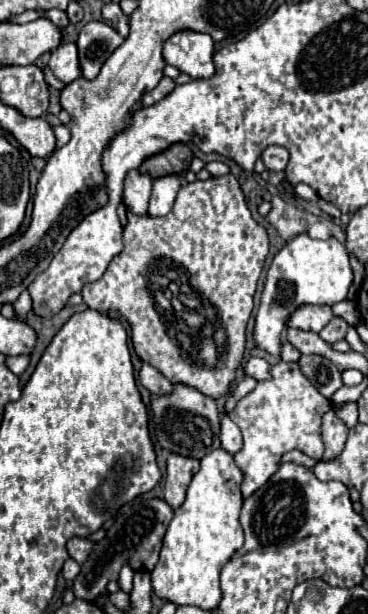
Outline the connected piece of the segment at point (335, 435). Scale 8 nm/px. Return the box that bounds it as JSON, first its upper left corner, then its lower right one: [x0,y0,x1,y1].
[321,411,347,461]

